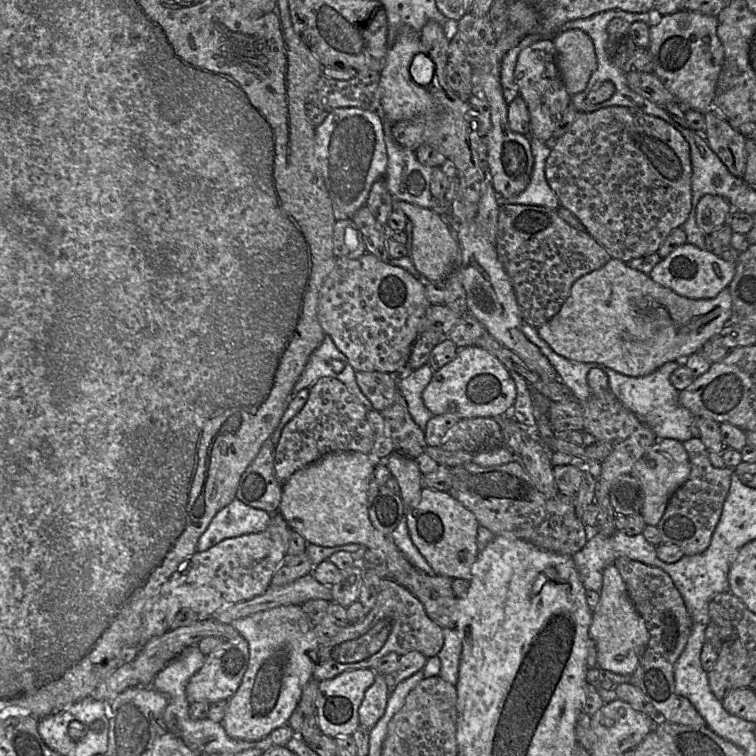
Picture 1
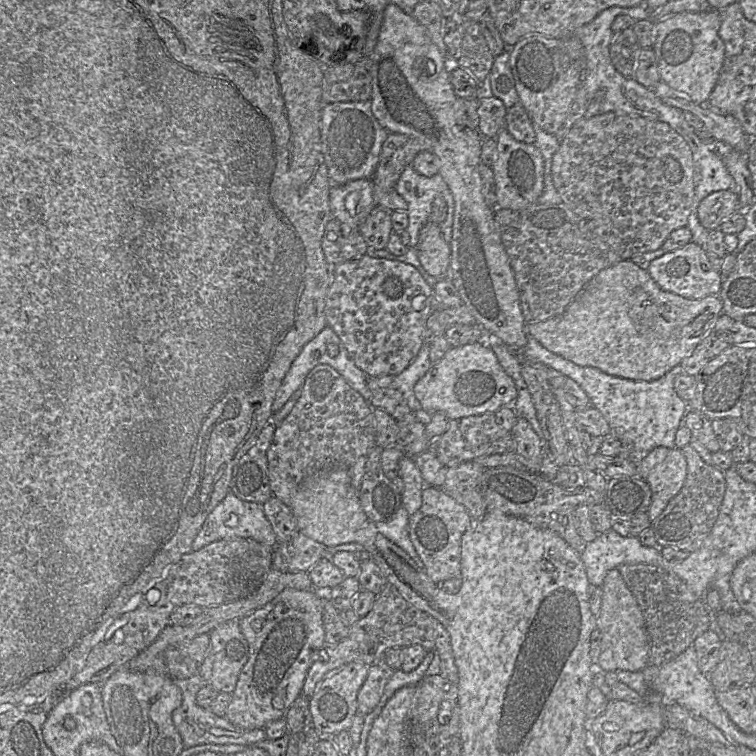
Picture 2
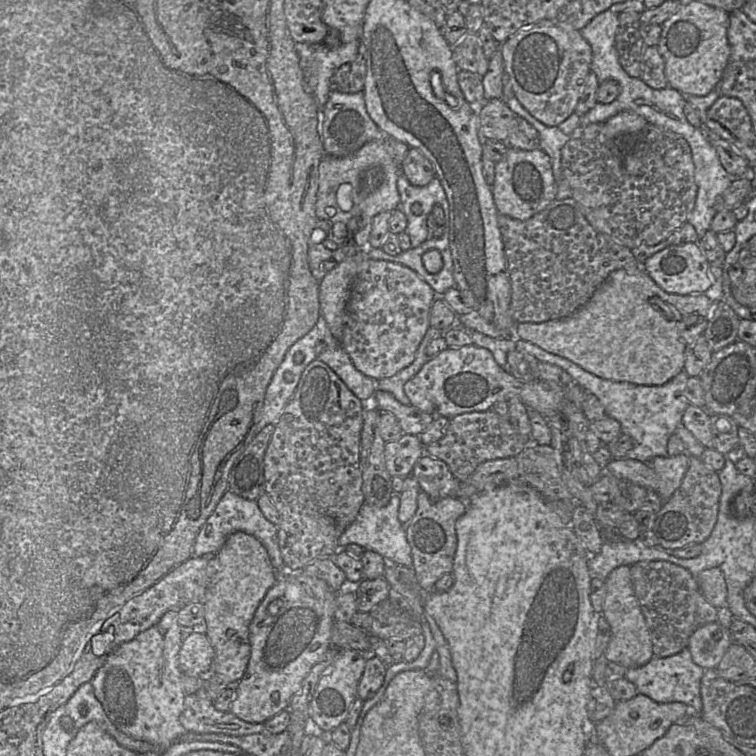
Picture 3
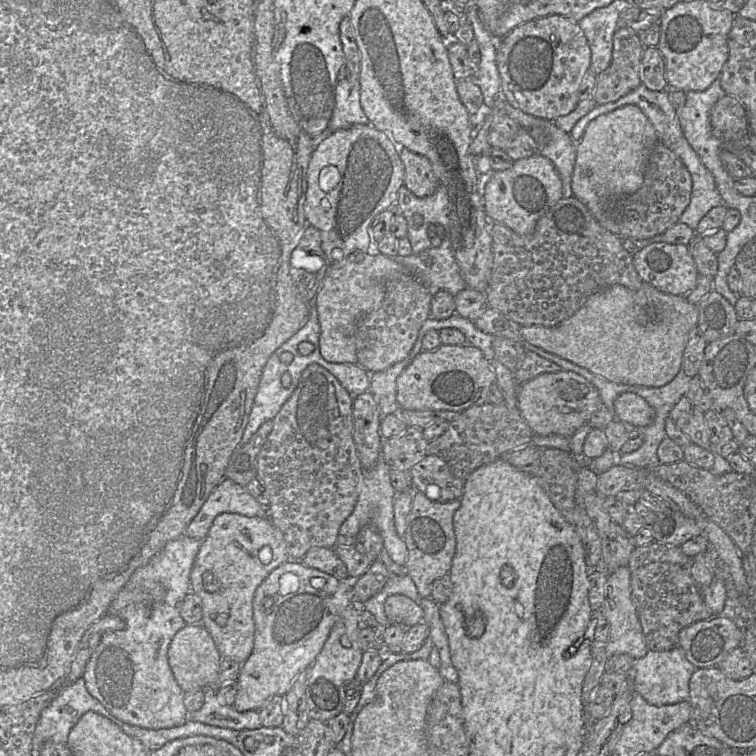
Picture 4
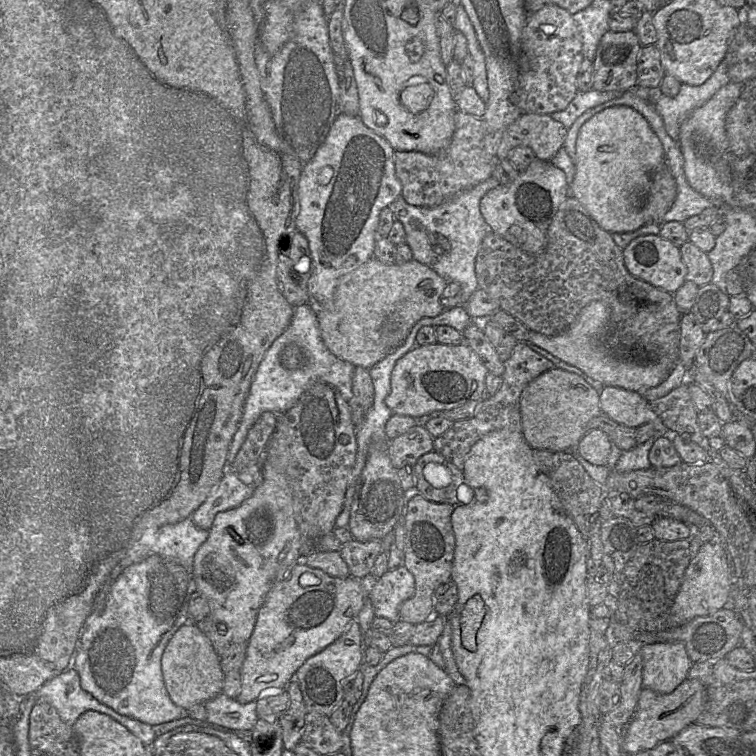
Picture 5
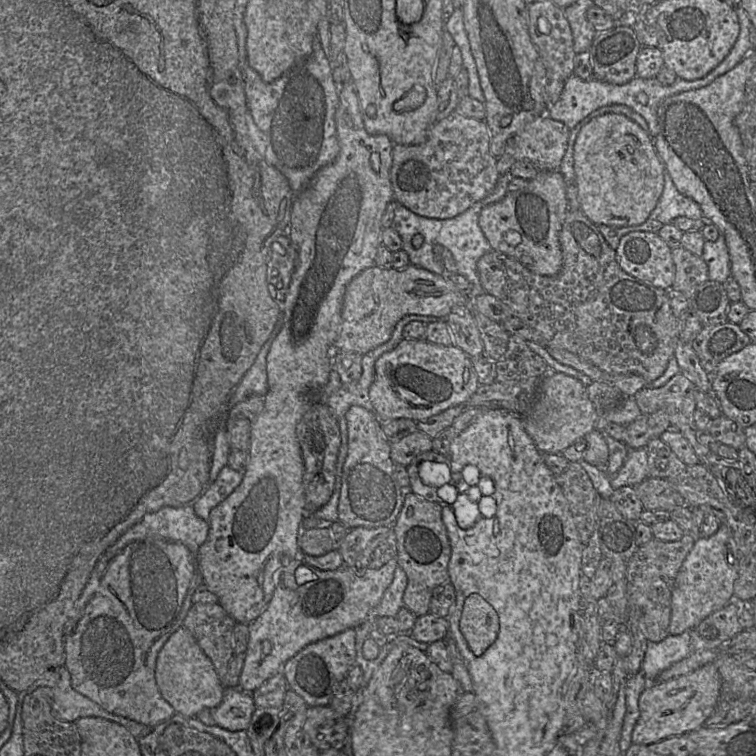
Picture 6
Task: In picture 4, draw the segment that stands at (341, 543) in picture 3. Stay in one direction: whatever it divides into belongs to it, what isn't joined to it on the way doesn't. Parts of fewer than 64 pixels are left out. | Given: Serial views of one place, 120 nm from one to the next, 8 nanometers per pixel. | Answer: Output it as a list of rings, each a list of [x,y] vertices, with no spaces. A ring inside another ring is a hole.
[[[383,457],[371,470],[363,472],[362,488],[359,498],[352,514],[342,524],[339,534],[343,536],[356,537],[365,526],[375,528],[383,539],[384,549],[390,558],[399,566],[405,567],[408,558],[408,549],[404,537],[400,537],[396,531],[394,520],[394,502],[398,495],[391,484],[391,470]]]

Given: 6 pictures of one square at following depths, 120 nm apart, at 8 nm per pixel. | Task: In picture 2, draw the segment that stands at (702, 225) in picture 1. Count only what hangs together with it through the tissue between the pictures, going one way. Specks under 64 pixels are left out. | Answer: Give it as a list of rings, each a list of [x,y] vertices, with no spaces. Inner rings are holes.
[[[719,190],[706,196],[697,212],[701,225],[709,231],[719,229],[721,223],[739,208],[739,196],[733,190]]]

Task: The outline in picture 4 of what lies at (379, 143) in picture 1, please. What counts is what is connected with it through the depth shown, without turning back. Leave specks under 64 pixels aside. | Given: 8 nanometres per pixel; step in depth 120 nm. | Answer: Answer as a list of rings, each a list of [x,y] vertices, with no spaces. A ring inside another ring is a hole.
[[[359,80],[338,82],[335,88],[335,105],[327,132],[332,133],[361,124],[367,125],[369,120],[360,106]]]

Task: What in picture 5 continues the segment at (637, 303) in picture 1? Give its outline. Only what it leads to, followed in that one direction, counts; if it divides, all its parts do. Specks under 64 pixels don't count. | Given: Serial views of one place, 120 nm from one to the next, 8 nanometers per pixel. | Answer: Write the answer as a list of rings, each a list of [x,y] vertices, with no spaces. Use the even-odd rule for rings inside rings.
[[[601,301],[588,304],[576,320],[564,332],[555,336],[546,336],[535,331],[529,332],[529,342],[552,354],[561,361],[582,370],[590,378],[602,383],[605,387],[619,387],[630,391],[643,392],[664,382],[670,370],[653,362],[639,362],[613,356],[602,345],[602,329],[610,318],[609,307]]]

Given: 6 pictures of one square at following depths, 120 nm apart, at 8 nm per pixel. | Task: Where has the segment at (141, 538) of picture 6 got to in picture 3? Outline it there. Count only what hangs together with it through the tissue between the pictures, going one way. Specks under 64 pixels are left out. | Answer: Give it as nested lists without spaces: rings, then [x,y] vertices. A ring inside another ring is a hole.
[[[178,610],[167,611],[155,625],[139,633],[131,641],[120,645],[107,657],[90,681],[95,697],[115,727],[134,739],[151,743],[160,752],[165,751],[187,733],[179,720],[185,700],[183,674],[178,661],[184,630],[178,624],[177,614]]]

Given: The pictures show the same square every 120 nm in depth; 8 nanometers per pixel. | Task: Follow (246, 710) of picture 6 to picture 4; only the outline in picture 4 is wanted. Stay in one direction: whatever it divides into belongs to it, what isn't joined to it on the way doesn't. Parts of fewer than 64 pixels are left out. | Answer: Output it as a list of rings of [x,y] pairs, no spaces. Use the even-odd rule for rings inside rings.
[[[205,687],[203,690],[204,704],[198,711],[189,713],[189,719],[232,730],[255,730],[262,726],[257,710],[238,712],[233,705],[219,702],[218,690],[214,687]]]

